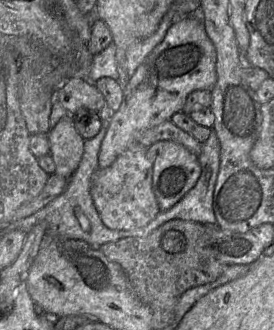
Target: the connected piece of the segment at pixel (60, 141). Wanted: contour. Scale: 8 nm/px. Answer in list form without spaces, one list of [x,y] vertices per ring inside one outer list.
[[[66,115],[47,134],[50,152],[58,176],[70,179],[77,169],[84,150],[85,139],[74,125],[74,117]]]

